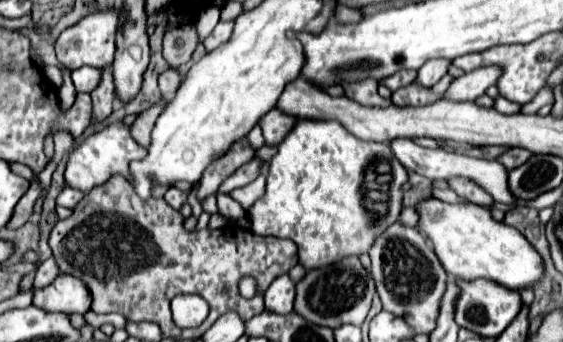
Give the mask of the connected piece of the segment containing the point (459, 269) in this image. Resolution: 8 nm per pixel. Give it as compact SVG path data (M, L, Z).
M424 198L414 208L418 212L418 232L432 242L448 276L468 282L488 278L512 290L524 286L534 288L534 282L542 274L542 258L516 228L496 222L488 208L476 204L448 204L436 198Z

